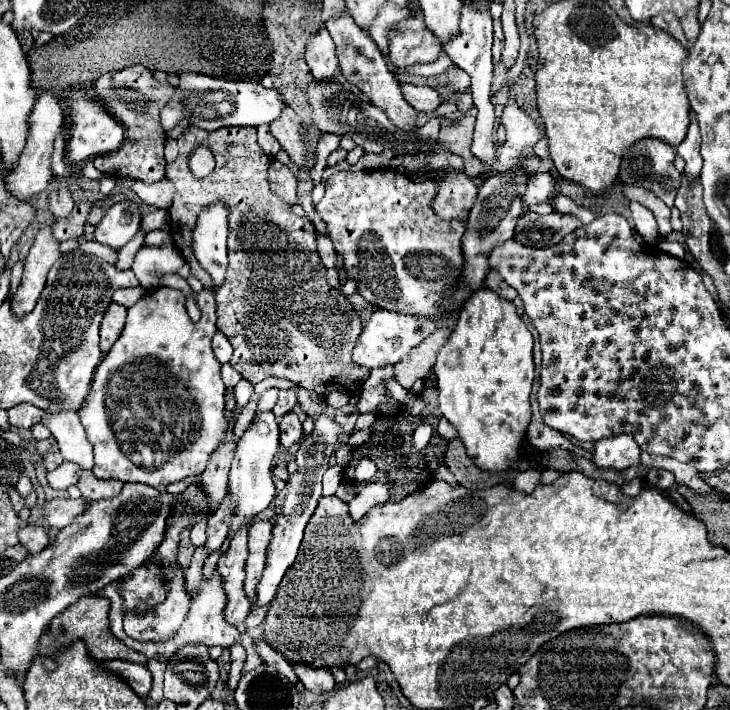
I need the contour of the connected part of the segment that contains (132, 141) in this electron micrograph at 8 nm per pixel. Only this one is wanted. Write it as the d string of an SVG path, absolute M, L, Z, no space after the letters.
M128 66L118 72L104 74L96 80L92 92L102 100L110 114L124 126L124 142L118 150L94 158L94 166L108 176L128 176L146 184L154 184L164 178L164 144L166 132L160 124L160 110L172 98L172 86L154 80L148 68Z

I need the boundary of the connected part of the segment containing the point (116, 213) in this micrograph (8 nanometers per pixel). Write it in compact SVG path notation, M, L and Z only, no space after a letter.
M136 202L114 204L96 226L94 238L114 250L120 250L140 228L140 206Z

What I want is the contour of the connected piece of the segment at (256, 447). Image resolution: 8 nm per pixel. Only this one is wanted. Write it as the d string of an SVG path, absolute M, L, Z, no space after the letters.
M262 412L256 422L250 424L250 428L244 432L236 456L232 460L232 470L230 470L230 480L228 480L228 494L232 498L234 506L234 516L230 524L228 538L232 538L242 526L252 524L252 518L266 510L270 502L274 500L276 488L272 482L272 462L278 450L278 422L272 412Z

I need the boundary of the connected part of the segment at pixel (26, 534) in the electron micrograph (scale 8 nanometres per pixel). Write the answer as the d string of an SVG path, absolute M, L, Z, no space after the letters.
M30 524L24 526L24 528L20 528L18 540L20 540L20 544L28 550L28 554L36 554L36 552L44 550L44 548L48 546L48 542L50 542L46 528L30 526Z

